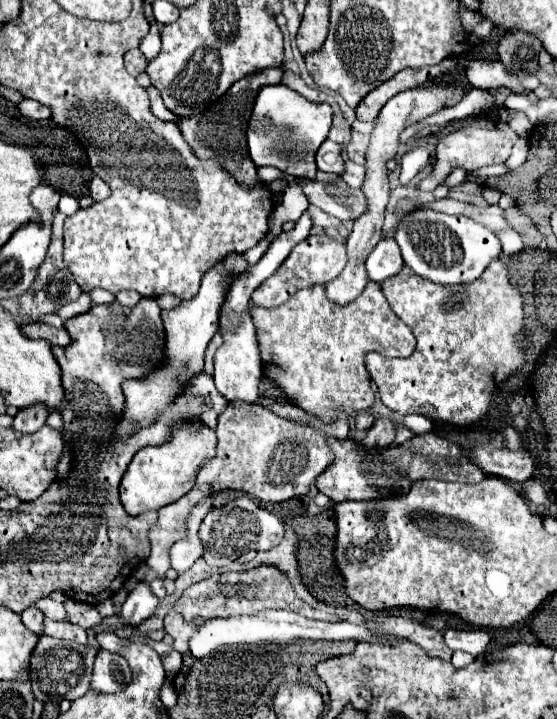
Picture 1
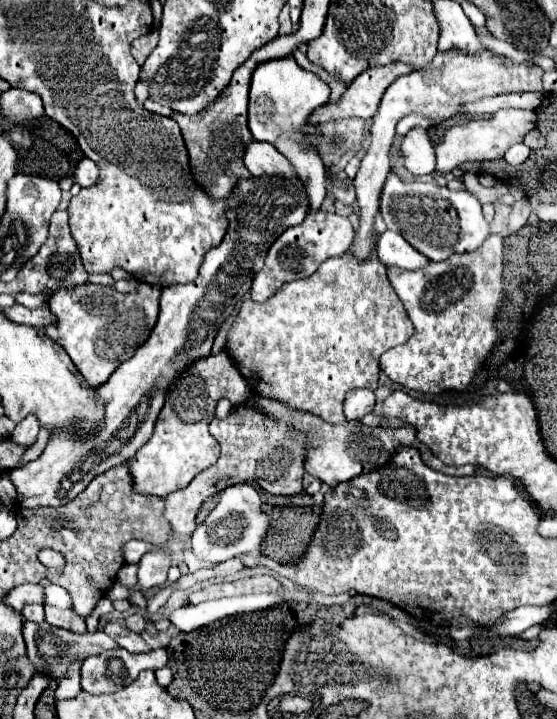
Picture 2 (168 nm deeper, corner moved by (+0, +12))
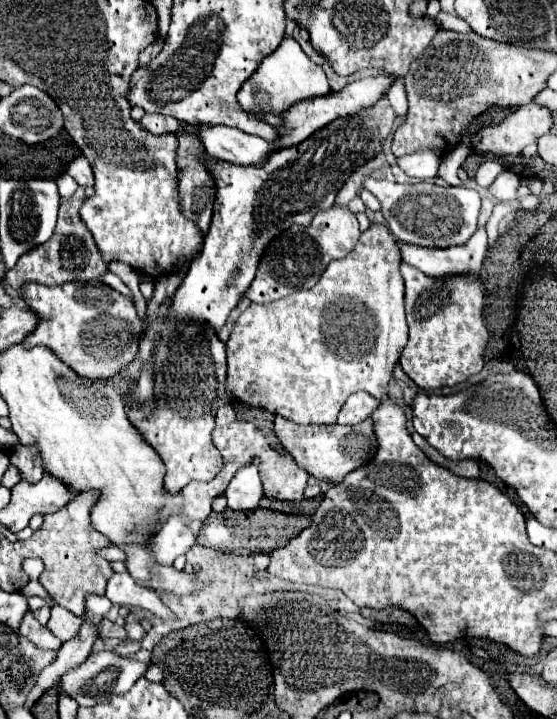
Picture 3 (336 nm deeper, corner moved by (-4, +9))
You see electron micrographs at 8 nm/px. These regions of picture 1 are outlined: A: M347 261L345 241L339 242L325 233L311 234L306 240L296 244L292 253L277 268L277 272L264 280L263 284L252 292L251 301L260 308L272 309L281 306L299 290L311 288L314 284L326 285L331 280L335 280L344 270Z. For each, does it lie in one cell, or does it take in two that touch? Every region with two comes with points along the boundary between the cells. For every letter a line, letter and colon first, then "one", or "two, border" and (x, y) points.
A: one

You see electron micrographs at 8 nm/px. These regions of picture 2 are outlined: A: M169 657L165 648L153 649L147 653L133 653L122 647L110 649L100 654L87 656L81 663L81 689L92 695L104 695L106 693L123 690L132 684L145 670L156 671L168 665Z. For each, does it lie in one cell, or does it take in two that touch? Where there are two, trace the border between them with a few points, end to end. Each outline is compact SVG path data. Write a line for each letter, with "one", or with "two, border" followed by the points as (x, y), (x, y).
A: one

